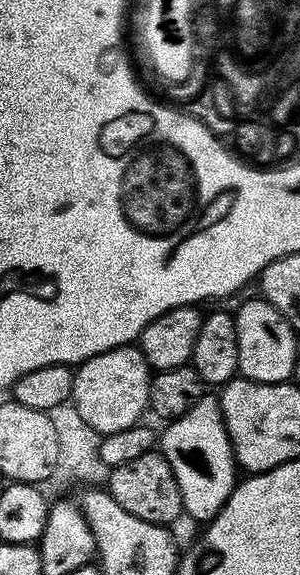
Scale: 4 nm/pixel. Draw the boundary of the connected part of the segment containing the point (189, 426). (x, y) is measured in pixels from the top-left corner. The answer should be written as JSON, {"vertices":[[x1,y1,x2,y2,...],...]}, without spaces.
{"vertices":[[210,393,203,394,201,401,192,405,188,413,184,413,179,419,169,420,165,424,166,432,160,435,160,453,168,461,172,473,176,477,176,485,180,489,182,498,182,509,187,516,191,515,194,519,209,521,222,510,231,493,236,486,234,471,234,450,230,444,230,438,226,432,226,426,222,420,222,406,219,405,217,398]]}

